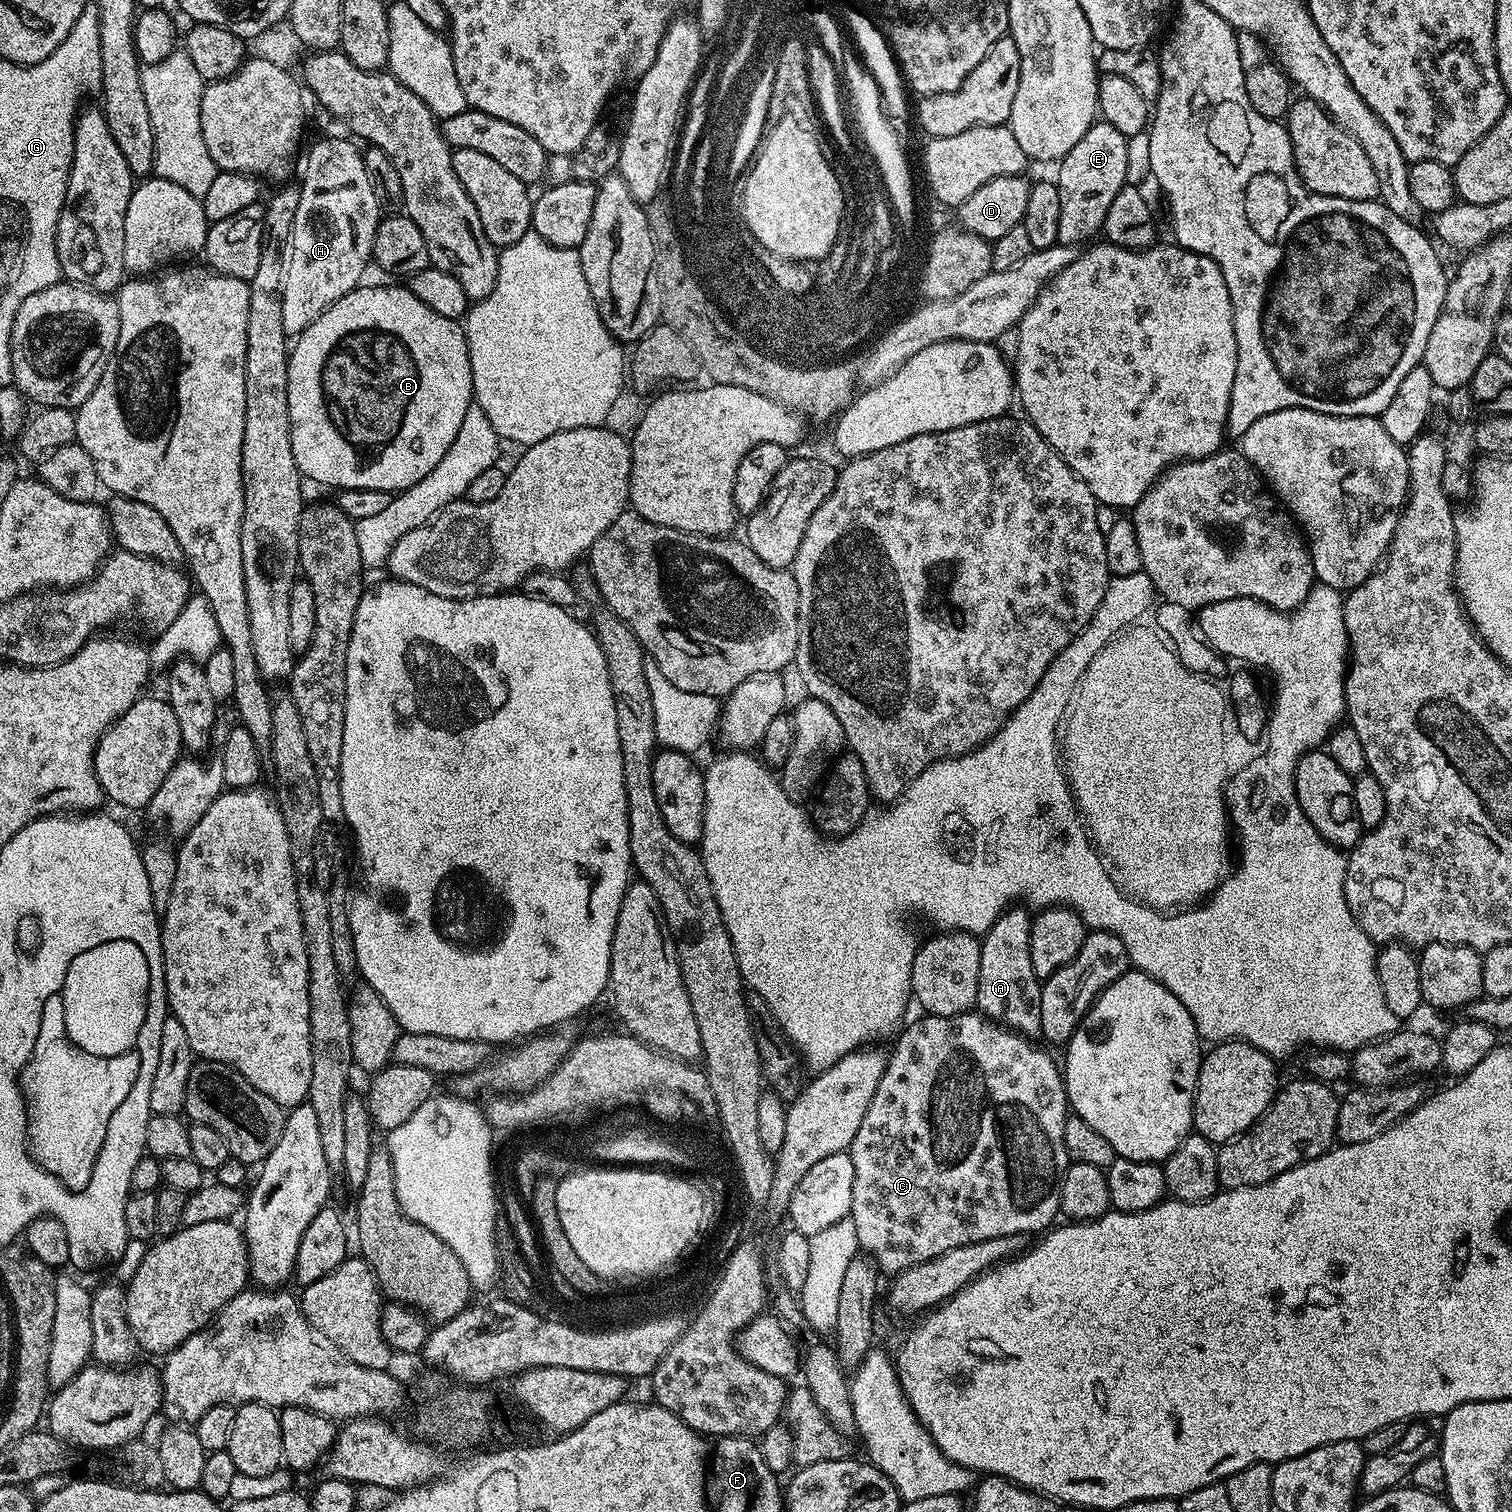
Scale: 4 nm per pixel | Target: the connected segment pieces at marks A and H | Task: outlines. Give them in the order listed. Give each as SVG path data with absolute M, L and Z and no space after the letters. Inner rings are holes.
M1010 906L990 926L990 930L983 933L980 940L980 961L978 962L978 998L976 1008L981 1016L987 1016L1005 1028L1011 1028L1022 1036L1036 1038L1040 1036L1040 1023L1042 1022L1042 994L1040 986L1041 977L1034 974L1034 966L1030 966L1030 930L1032 929L1032 916L1029 909L1024 906Z
M332 136L329 140L318 141L308 152L308 161L304 164L304 181L298 184L298 214L294 214L294 230L284 269L282 294L282 326L289 338L306 331L331 304L338 302L338 298L355 290L363 281L360 279L364 276L364 267L372 260L372 243L376 227L382 219L382 209L374 198L370 178L366 178L361 149L356 149L351 144L353 141L348 140Z

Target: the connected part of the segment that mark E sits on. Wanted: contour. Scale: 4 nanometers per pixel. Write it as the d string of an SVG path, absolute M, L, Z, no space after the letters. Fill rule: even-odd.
M1093 122L1090 130L1082 134L1078 146L1074 146L1074 150L1067 152L1063 160L1059 161L1060 177L1055 177L1054 180L1058 186L1058 198L1062 201L1058 214L1059 243L1080 246L1091 241L1091 236L1103 229L1110 202L1114 202L1118 190L1122 190L1128 183L1127 149L1128 137L1122 134L1122 130L1114 130L1114 126L1103 122Z

